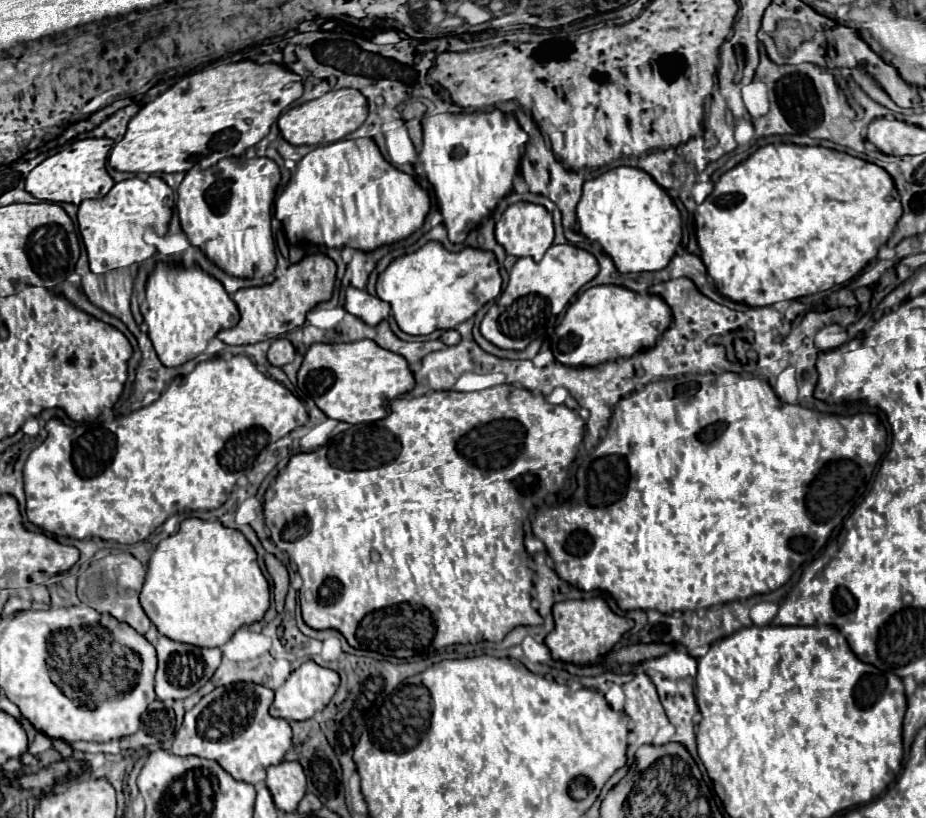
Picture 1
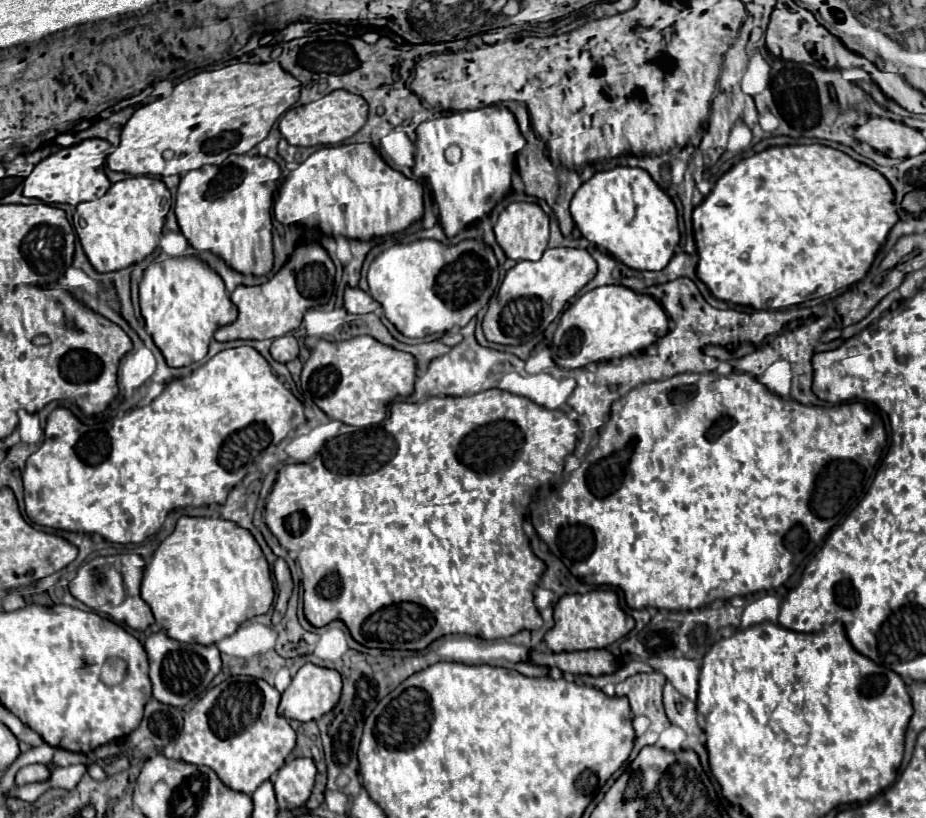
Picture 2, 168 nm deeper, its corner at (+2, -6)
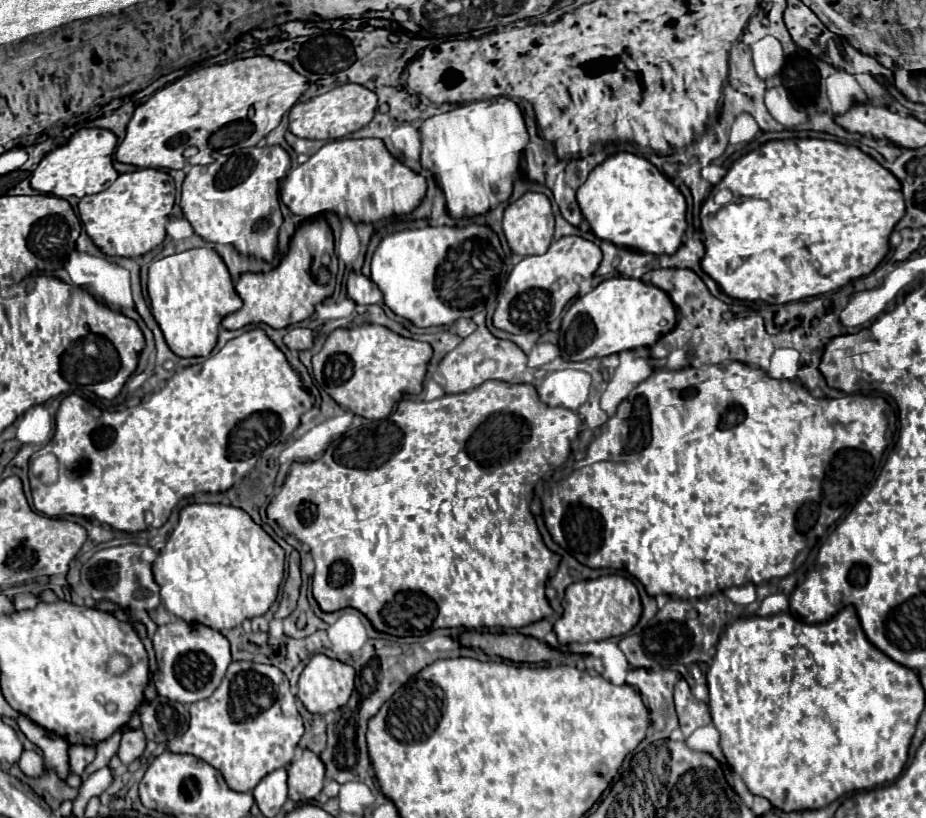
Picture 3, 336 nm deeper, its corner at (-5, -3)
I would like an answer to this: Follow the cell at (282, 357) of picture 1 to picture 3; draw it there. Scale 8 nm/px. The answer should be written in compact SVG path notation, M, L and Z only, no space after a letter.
M304 327L290 329L284 335L284 343L288 349L298 349L298 351L312 349L312 341L314 341L314 333L310 329L304 329Z

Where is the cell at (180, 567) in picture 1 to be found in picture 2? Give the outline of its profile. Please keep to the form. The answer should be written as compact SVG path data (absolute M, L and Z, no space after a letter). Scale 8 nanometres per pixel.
M181 516L175 530L159 544L145 568L141 598L149 604L155 620L163 620L165 634L179 642L211 646L231 636L239 624L265 614L273 604L273 582L267 560L249 530L223 518L189 518Z

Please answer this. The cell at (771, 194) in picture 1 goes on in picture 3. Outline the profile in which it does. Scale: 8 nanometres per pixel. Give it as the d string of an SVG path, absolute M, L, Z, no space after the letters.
M786 139L786 141L768 141L760 149L746 153L744 157L736 159L724 179L712 189L712 195L718 189L730 189L732 191L732 201L724 205L716 205L712 197L702 205L700 211L700 221L702 221L702 235L704 235L704 247L706 255L702 259L702 269L722 287L722 291L728 297L734 299L744 299L744 301L756 301L762 299L766 303L790 303L790 301L800 301L806 297L816 297L824 295L830 291L836 291L844 287L848 281L858 279L862 275L868 275L874 271L874 267L884 259L888 253L888 237L894 229L894 225L902 219L904 215L904 197L900 191L900 181L884 169L878 161L874 161L870 155L862 153L858 147L848 147L838 141L824 141L824 139Z

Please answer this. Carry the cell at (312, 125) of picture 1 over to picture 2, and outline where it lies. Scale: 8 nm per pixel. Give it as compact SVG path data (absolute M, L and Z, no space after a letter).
M335 90L317 102L295 106L279 120L279 130L291 146L329 146L351 138L367 122L367 102L347 90Z

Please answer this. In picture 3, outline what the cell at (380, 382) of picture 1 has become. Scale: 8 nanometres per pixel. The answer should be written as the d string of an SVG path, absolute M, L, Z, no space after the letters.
M364 323L352 329L334 329L322 351L312 357L312 365L316 383L338 405L366 419L384 419L406 393L418 395L422 391L430 357L432 347L428 343L402 337L382 325Z

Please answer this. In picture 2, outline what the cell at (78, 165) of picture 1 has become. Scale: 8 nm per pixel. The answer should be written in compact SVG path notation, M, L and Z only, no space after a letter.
M99 138L83 140L77 146L61 148L57 154L41 160L33 168L33 172L25 180L23 196L37 198L45 204L73 204L73 206L77 206L79 202L101 198L111 186L109 178L105 176L105 158L109 156L109 152L111 144Z

